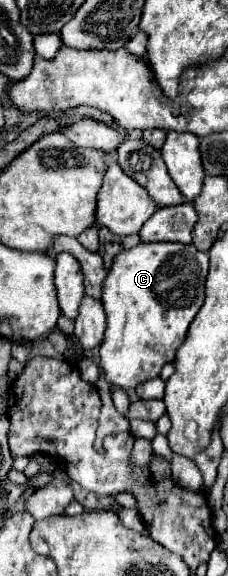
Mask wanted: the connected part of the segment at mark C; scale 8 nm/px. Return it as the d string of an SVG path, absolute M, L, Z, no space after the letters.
M158 242L124 250L116 256L102 292L102 304L106 310L108 326L104 342L100 346L100 366L106 372L106 380L118 388L134 388L140 382L158 378L164 364L174 360L178 346L184 342L186 332L204 302L204 282L208 276L208 254L200 252L194 244Z

